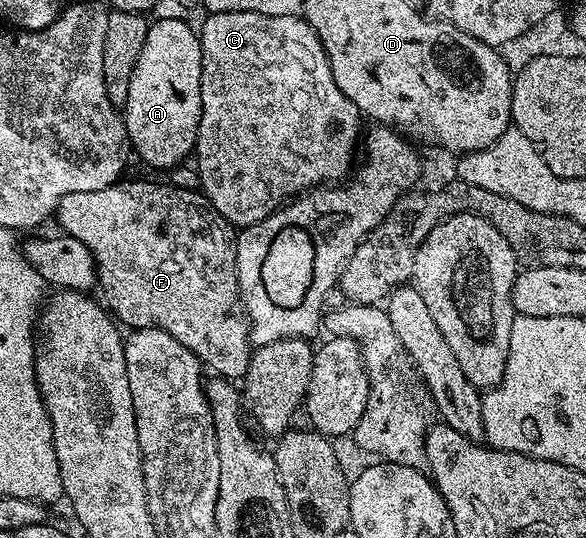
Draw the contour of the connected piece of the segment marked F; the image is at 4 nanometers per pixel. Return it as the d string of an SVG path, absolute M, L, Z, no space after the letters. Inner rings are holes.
M126 178L117 184L108 186L107 188L97 188L96 190L84 190L83 192L69 192L68 194L64 194L64 198L60 198L60 202L56 209L56 221L57 220L59 226L62 227L59 229L61 229L65 235L76 238L76 242L84 242L84 246L88 246L88 250L94 259L94 271L96 273L97 287L99 289L102 287L102 296L100 295L101 303L105 305L110 315L114 317L115 321L117 321L119 325L125 326L125 324L127 324L127 329L130 330L137 330L139 328L159 328L160 330L164 330L168 334L172 334L172 338L176 338L176 342L180 342L184 346L188 346L188 350L192 350L192 354L196 354L198 359L202 361L203 365L205 365L209 371L210 368L214 371L211 373L213 373L215 377L225 378L231 382L241 381L243 377L245 377L248 366L250 365L252 345L250 343L250 325L245 315L243 315L240 311L240 301L238 299L238 275L236 274L236 246L238 245L238 237L236 235L236 228L235 225L226 221L226 213L218 212L214 209L210 199L208 199L201 191L195 190L195 192L193 192L190 188L177 188L174 184L157 184L154 180L130 181L129 178Z

